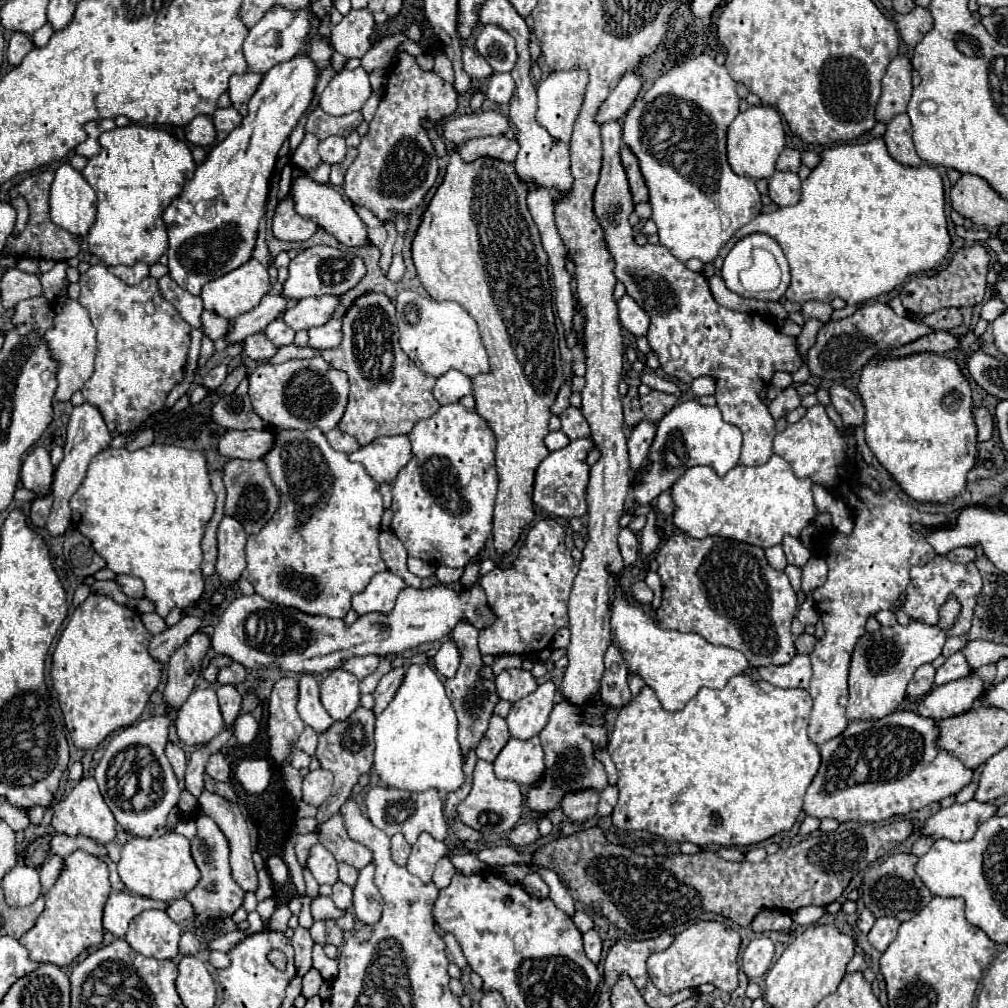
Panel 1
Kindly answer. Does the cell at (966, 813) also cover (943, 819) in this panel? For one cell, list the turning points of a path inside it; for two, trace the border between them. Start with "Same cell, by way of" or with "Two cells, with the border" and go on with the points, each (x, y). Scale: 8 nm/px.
Same cell, by way of (954, 816)

